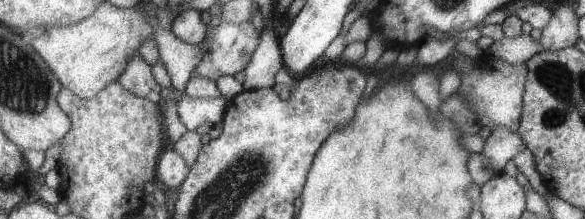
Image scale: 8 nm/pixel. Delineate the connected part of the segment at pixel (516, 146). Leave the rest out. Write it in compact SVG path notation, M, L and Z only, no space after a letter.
M501 126L491 129L480 154L493 169L501 173L505 162L523 151L523 148L525 145L521 141L521 136L519 137L516 131L510 132L505 126Z

